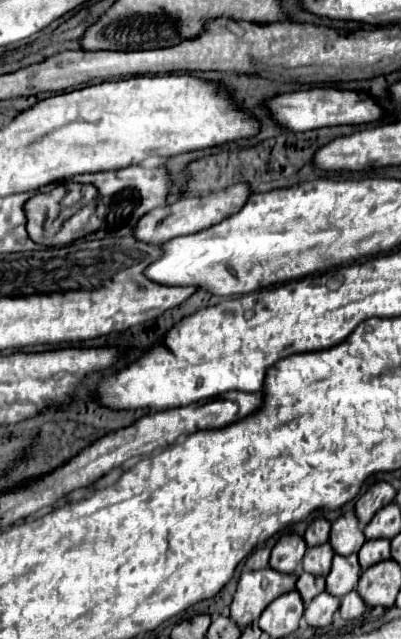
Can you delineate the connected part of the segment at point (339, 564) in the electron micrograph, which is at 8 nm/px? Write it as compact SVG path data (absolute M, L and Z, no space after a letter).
M357 554L351 556L335 556L333 558L333 568L329 572L329 576L325 578L325 590L329 594L333 594L335 598L345 596L347 592L357 588L361 576L361 566L357 560Z

